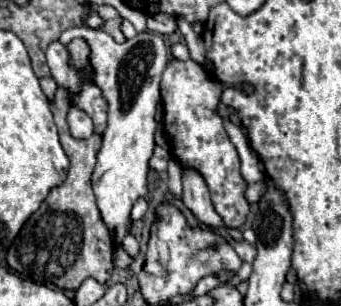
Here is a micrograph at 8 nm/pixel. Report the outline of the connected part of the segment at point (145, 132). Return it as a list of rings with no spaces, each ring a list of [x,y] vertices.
[[[73,27],[65,30],[59,38],[59,42],[67,45],[74,38],[83,38],[89,48],[91,48],[91,66],[93,66],[93,82],[101,88],[103,98],[109,104],[109,122],[107,128],[103,132],[103,144],[101,150],[97,152],[97,164],[95,164],[95,172],[91,178],[91,186],[93,192],[97,196],[97,208],[99,214],[103,216],[103,224],[107,224],[107,230],[111,232],[111,238],[115,244],[121,244],[123,238],[129,234],[129,226],[131,226],[131,208],[135,204],[137,198],[147,194],[147,172],[149,172],[149,158],[153,154],[153,134],[157,130],[157,120],[155,120],[155,110],[157,110],[157,102],[159,102],[159,82],[161,82],[161,74],[163,68],[167,66],[167,48],[165,48],[165,40],[163,36],[155,34],[155,32],[141,32],[135,38],[117,44],[109,34],[101,32],[101,30],[93,30],[87,27]]]

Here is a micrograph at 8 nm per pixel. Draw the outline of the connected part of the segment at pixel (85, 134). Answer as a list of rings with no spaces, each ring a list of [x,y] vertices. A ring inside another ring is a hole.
[[[71,102],[69,112],[67,112],[67,124],[69,124],[73,138],[89,138],[93,134],[91,118],[81,108],[77,108],[73,102]]]

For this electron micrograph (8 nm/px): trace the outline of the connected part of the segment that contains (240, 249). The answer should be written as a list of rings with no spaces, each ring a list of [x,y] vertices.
[[[229,240],[231,242],[231,246],[235,248],[235,252],[239,254],[239,258],[243,260],[243,262],[253,262],[255,260],[255,254],[257,254],[257,250],[255,250],[255,246],[253,244],[247,244],[247,242],[235,242],[235,240]]]

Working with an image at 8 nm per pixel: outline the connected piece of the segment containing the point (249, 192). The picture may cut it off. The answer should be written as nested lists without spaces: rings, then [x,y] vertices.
[[[257,182],[257,184],[251,184],[247,190],[245,190],[245,196],[247,196],[247,202],[249,204],[255,204],[259,198],[261,198],[261,194],[265,192],[265,184],[263,182]]]

